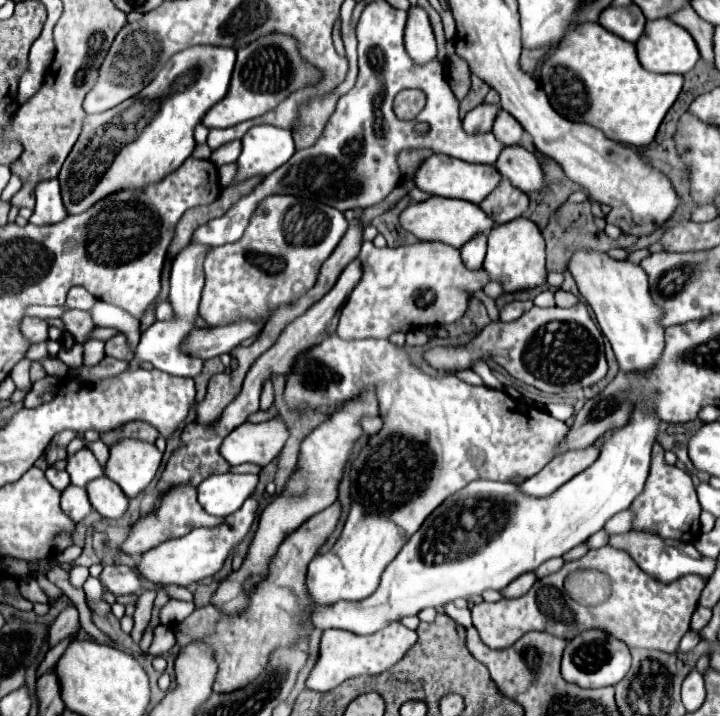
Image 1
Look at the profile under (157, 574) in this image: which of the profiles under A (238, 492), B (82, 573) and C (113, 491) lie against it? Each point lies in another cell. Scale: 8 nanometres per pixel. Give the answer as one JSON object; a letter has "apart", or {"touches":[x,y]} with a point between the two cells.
{"A":{"touches":[240,507]},"B":"apart","C":"apart"}

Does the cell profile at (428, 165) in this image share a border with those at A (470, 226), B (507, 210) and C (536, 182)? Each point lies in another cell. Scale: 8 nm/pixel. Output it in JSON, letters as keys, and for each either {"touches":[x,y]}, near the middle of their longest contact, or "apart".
{"A":{"touches":[455,198]},"B":{"touches":[490,193]},"C":{"touches":[498,171]}}

